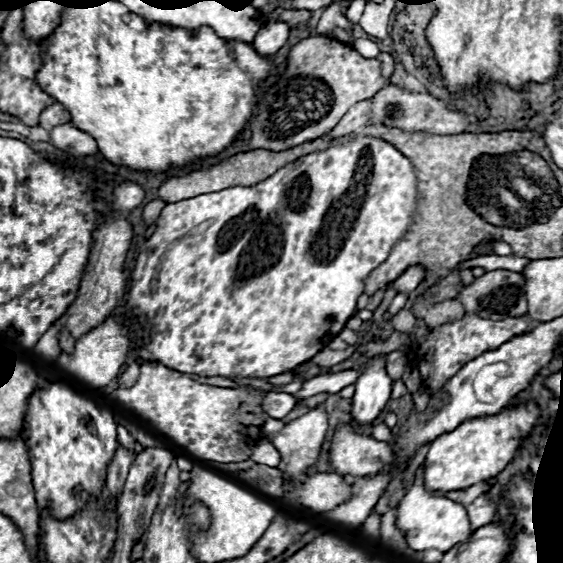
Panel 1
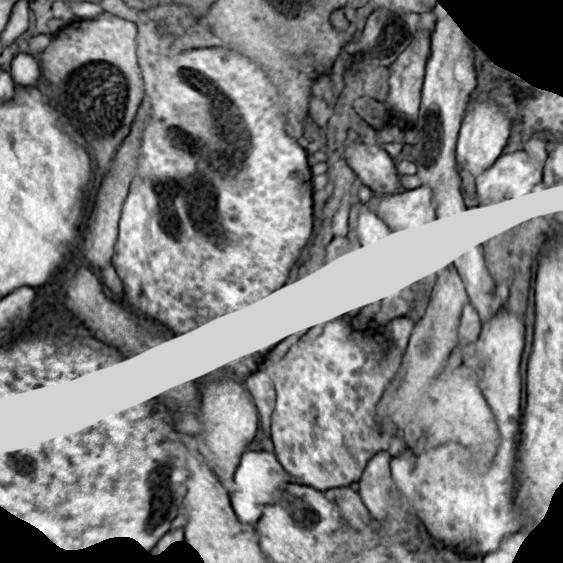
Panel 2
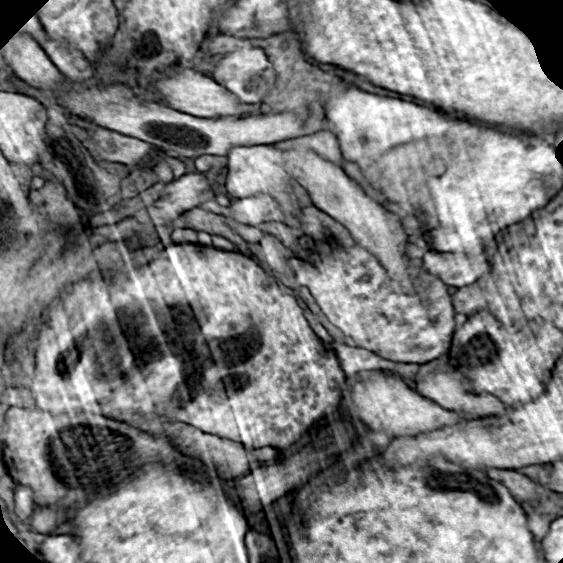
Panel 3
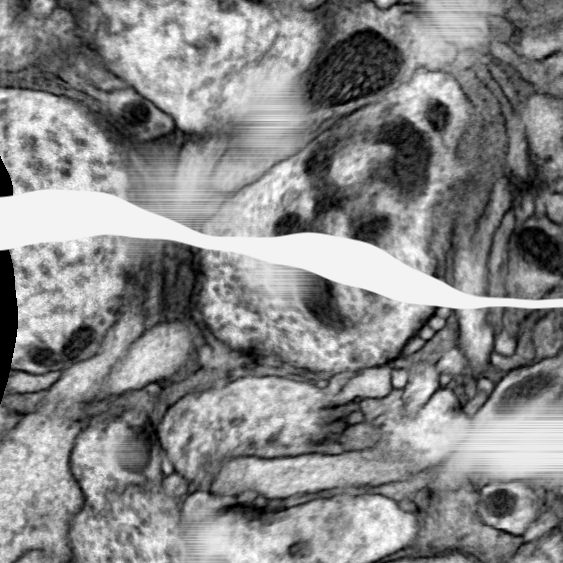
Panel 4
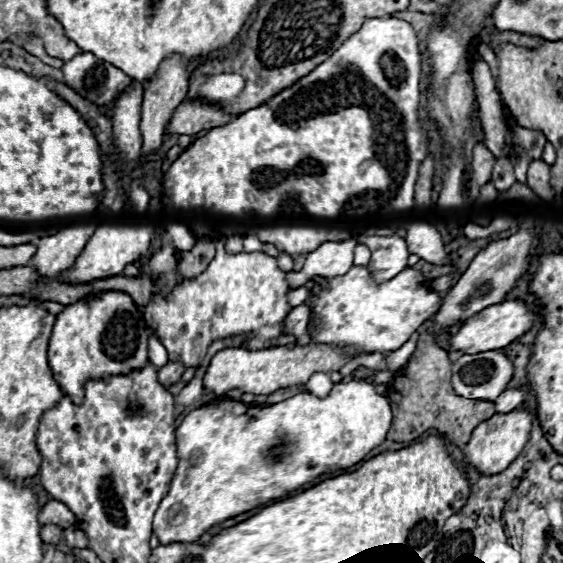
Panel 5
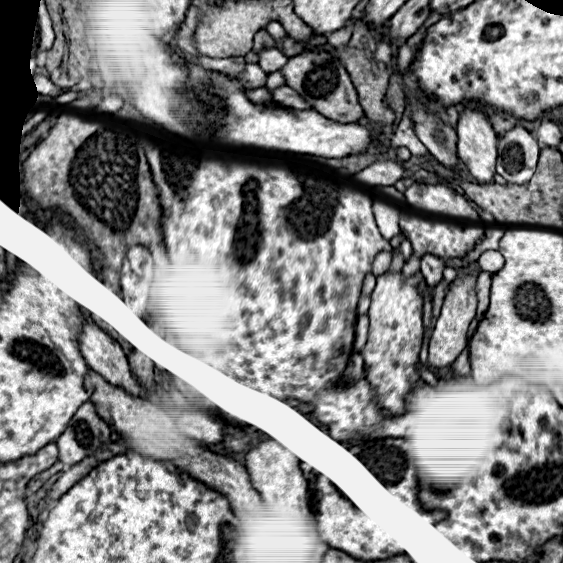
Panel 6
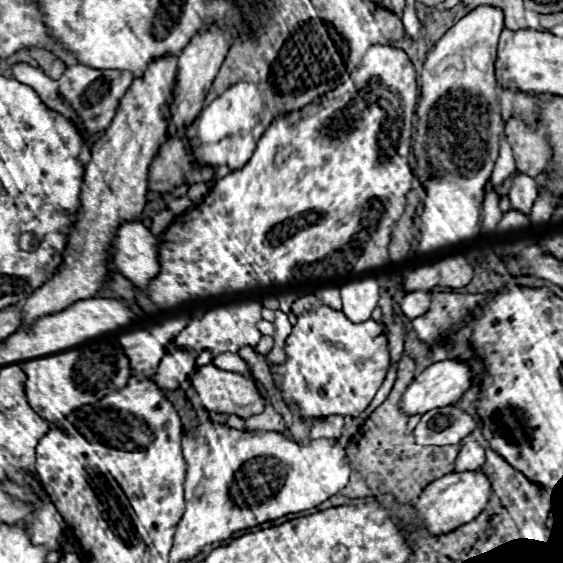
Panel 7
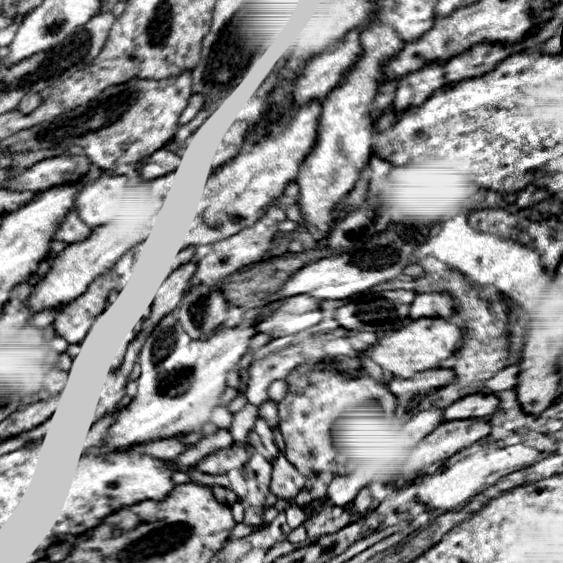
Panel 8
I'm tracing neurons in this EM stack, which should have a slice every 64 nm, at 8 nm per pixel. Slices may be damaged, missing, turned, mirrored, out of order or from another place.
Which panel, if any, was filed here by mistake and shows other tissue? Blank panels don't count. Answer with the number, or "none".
8

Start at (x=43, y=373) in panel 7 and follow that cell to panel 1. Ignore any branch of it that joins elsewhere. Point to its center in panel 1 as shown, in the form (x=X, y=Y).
(x=70, y=440)

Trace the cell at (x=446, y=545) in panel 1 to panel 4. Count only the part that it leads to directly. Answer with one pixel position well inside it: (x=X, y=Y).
(x=512, y=509)

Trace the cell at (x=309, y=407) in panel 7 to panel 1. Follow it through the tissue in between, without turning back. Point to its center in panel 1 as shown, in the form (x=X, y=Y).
(x=350, y=454)

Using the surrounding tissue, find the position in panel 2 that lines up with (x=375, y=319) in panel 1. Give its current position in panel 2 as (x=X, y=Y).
(x=325, y=140)

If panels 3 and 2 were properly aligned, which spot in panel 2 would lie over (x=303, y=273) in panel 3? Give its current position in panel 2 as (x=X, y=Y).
(x=336, y=328)

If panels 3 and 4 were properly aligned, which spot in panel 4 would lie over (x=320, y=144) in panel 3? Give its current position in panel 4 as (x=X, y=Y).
(x=405, y=490)

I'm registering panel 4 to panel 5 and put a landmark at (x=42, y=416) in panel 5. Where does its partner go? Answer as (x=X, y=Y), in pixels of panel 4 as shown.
(x=66, y=518)

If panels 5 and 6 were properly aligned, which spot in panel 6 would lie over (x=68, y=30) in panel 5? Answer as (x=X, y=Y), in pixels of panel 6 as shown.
(x=36, y=442)

